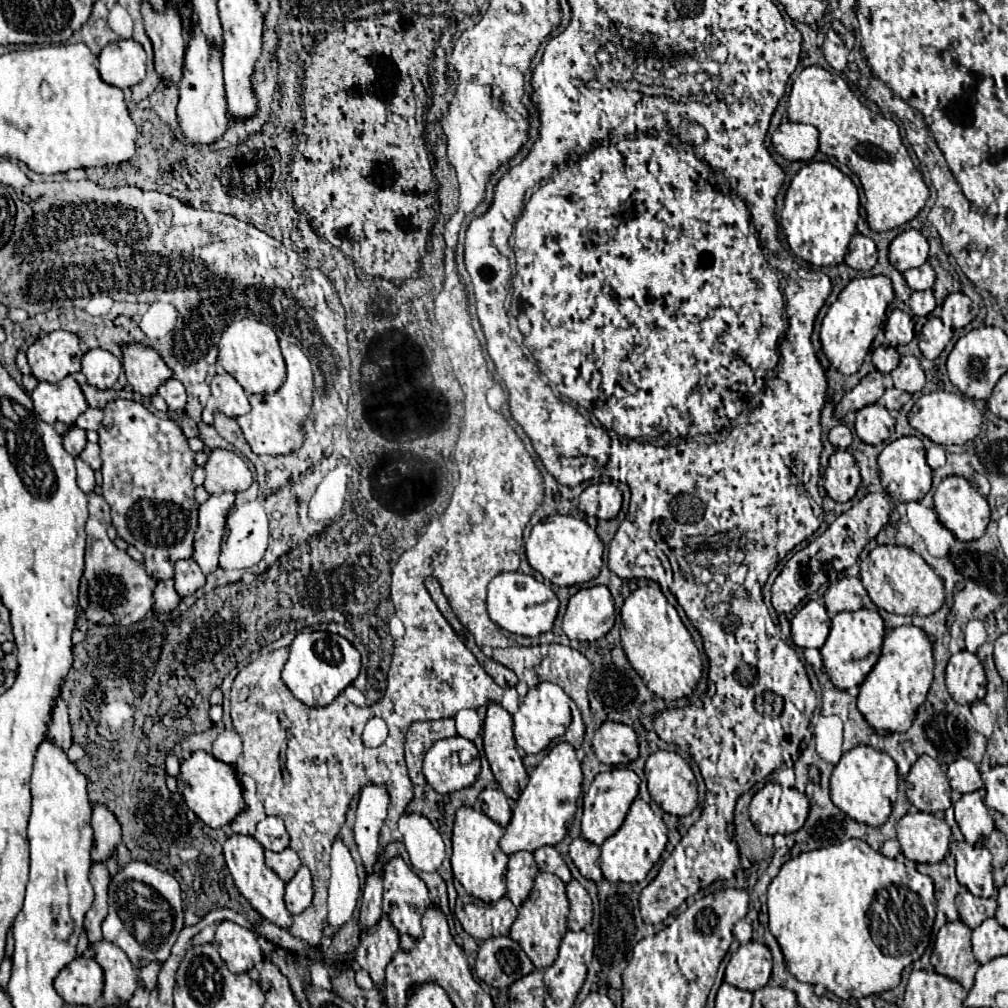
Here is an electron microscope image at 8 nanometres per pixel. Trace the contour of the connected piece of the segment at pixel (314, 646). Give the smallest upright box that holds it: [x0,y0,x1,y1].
[282,631,360,705]

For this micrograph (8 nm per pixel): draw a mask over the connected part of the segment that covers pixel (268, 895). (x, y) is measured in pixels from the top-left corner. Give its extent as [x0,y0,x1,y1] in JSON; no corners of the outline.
[224,833,292,929]

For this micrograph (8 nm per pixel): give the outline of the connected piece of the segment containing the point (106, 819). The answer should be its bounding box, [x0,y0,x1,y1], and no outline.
[92,805,122,863]

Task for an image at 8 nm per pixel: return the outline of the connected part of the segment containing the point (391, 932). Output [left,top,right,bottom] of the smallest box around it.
[352,915,398,989]

